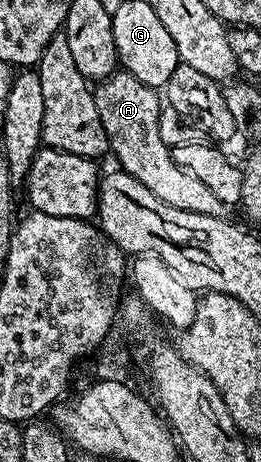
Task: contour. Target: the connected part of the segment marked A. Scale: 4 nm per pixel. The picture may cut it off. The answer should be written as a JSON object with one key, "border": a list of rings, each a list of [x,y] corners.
{"border":[[[117,71],[99,82],[95,86],[94,92],[98,107],[98,119],[102,119],[102,127],[106,131],[111,156],[116,156],[116,161],[120,164],[117,166],[123,172],[138,179],[138,183],[142,183],[142,187],[146,187],[146,191],[154,191],[154,195],[158,195],[158,199],[162,199],[162,203],[170,203],[170,207],[178,207],[182,211],[194,211],[198,215],[225,216],[226,206],[220,202],[218,195],[214,195],[214,191],[210,191],[210,187],[206,187],[206,183],[202,183],[202,179],[194,179],[194,175],[190,175],[182,167],[178,167],[178,163],[174,163],[172,158],[171,148],[164,145],[162,135],[159,134],[162,97],[157,90],[151,89],[150,86],[138,79],[134,79],[134,75]]]}

